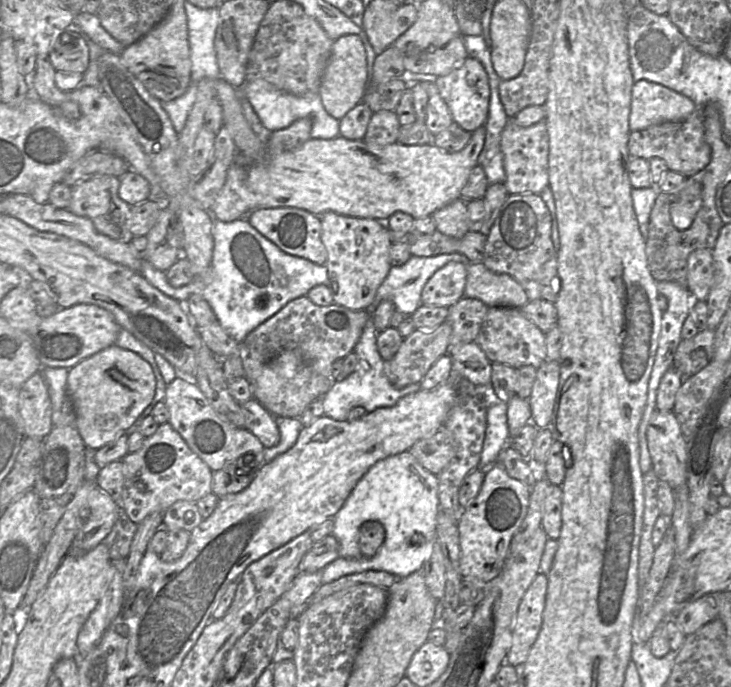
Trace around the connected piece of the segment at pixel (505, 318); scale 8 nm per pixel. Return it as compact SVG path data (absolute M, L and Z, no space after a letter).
M489 307L475 342L484 351L491 363L502 363L515 369L530 365L538 369L547 360L546 333L528 320L520 308Z

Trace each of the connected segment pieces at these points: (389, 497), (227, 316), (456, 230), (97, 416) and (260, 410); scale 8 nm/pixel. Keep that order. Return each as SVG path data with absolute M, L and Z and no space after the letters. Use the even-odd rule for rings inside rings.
M404 451L402 453L392 455L389 457L386 457L382 460L377 461L364 475L363 477L357 482L355 487L353 488L352 492L346 499L345 503L341 507L341 509L337 512L337 514L334 516L334 527L332 530L332 535L338 540L339 542L339 558L329 563L322 571L322 583L329 583L334 580L339 579L342 576L353 574L353 573L359 573L364 572L368 570L378 570L378 571L386 571L391 574L394 574L397 577L406 577L414 572L422 571L422 568L424 564L429 560L429 558L432 555L433 548L435 543L437 542L437 514L440 510L440 504L439 504L439 496L438 496L438 478L437 475L431 473L427 469L425 469L418 460L412 455L409 451ZM370 520L376 520L382 523L382 525L385 528L386 537L385 540L378 550L378 552L370 558L363 557L358 544L358 534L359 529L361 525L364 522L370 521ZM417 535L423 535L425 537L425 543L419 544L418 543L418 537Z
M214 219L214 250L206 273L182 287L169 284L166 272L145 262L140 274L166 296L185 304L193 294L201 295L210 305L226 333L238 344L263 322L279 312L288 302L303 296L317 285L329 282L325 265L283 252L259 233L247 219L232 222Z
M456 199L431 215L436 231L453 237L462 238L468 230L467 202Z
M111 345L72 367L67 377L67 397L76 414L75 425L88 448L99 450L125 434L150 405L156 378L150 364L140 355Z
M254 398L240 405L245 417L245 429L253 433L264 447L277 446L280 442L280 433L275 421L276 416Z

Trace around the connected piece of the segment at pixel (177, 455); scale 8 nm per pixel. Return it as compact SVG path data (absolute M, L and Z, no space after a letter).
M168 422L159 425L138 451L128 453L122 461L124 483L119 506L135 524L154 512L165 512L178 500L197 503L212 492L213 471Z

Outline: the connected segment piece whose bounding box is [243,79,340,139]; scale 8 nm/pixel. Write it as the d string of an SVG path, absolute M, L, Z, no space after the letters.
M258 79L244 85L243 96L251 103L262 125L268 132L287 128L301 118L310 118L312 120L311 139L334 139L340 135L339 121L327 113L319 92L310 92L302 96L296 96L280 91L270 83Z

